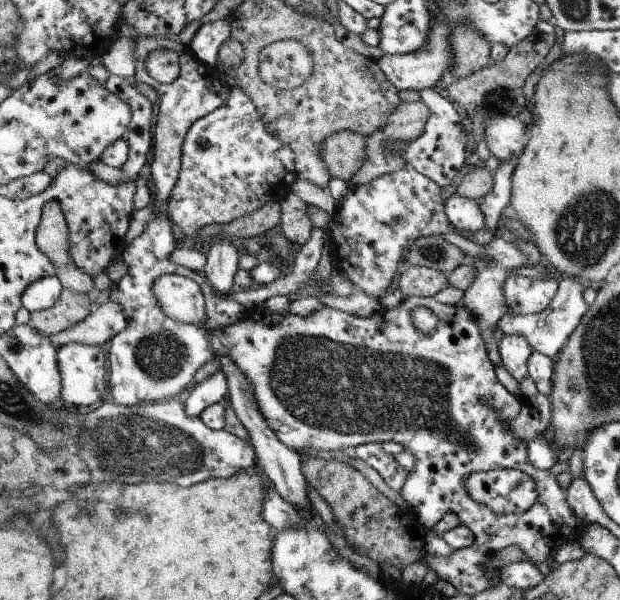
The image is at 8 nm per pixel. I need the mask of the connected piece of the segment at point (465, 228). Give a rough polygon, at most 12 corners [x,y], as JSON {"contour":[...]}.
{"contour":[[452,195],[445,210],[454,228],[479,232],[485,216],[479,201]]}

